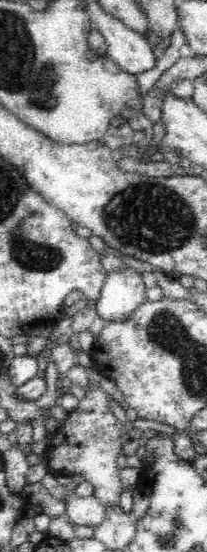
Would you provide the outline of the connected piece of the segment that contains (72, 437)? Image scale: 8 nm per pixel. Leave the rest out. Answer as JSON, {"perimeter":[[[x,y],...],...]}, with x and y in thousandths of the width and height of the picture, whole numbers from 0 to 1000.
{"perimeter":[[[435,697],[415,719],[386,723],[367,745],[348,745],[300,770],[300,777],[251,792],[232,828],[242,828],[242,853],[266,864],[295,861],[367,861],[396,857],[415,871],[454,879],[454,900],[507,917],[560,915],[580,908],[585,875],[565,828],[585,822],[589,808],[628,790],[609,784],[604,770],[570,763],[531,739],[531,726],[473,697]]]}

